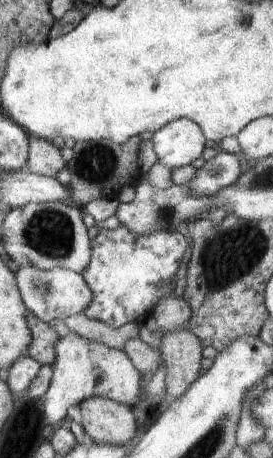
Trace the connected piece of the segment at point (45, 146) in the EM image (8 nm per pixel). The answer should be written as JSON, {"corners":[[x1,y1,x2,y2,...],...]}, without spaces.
{"corners":[[29,138,29,156,27,166,32,173,50,178,56,177,58,172,66,166,60,150,52,141,42,138]]}

